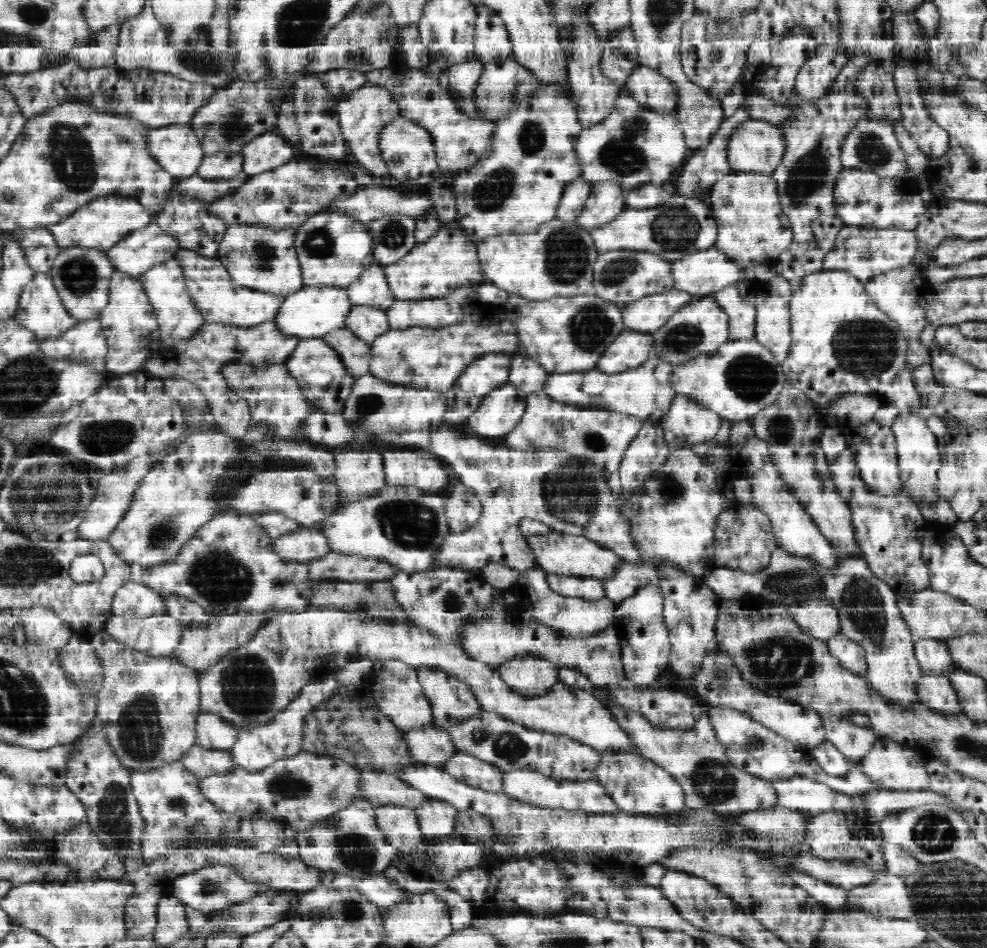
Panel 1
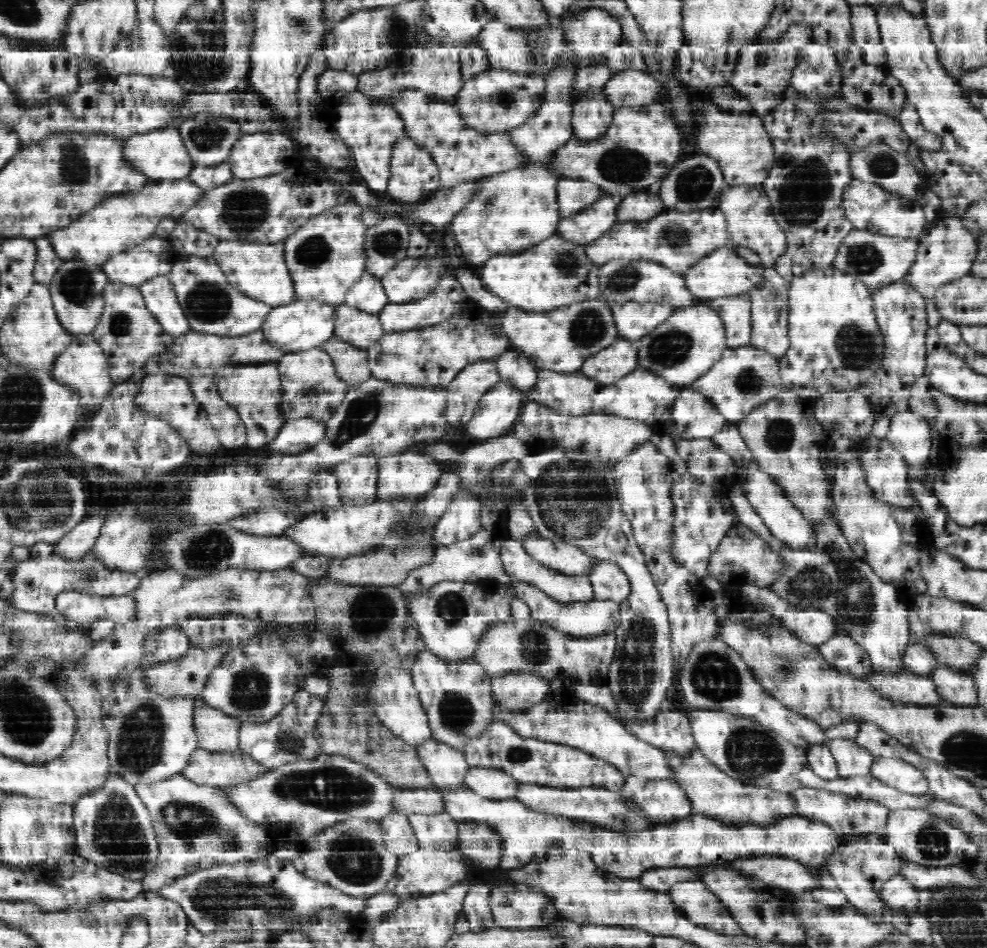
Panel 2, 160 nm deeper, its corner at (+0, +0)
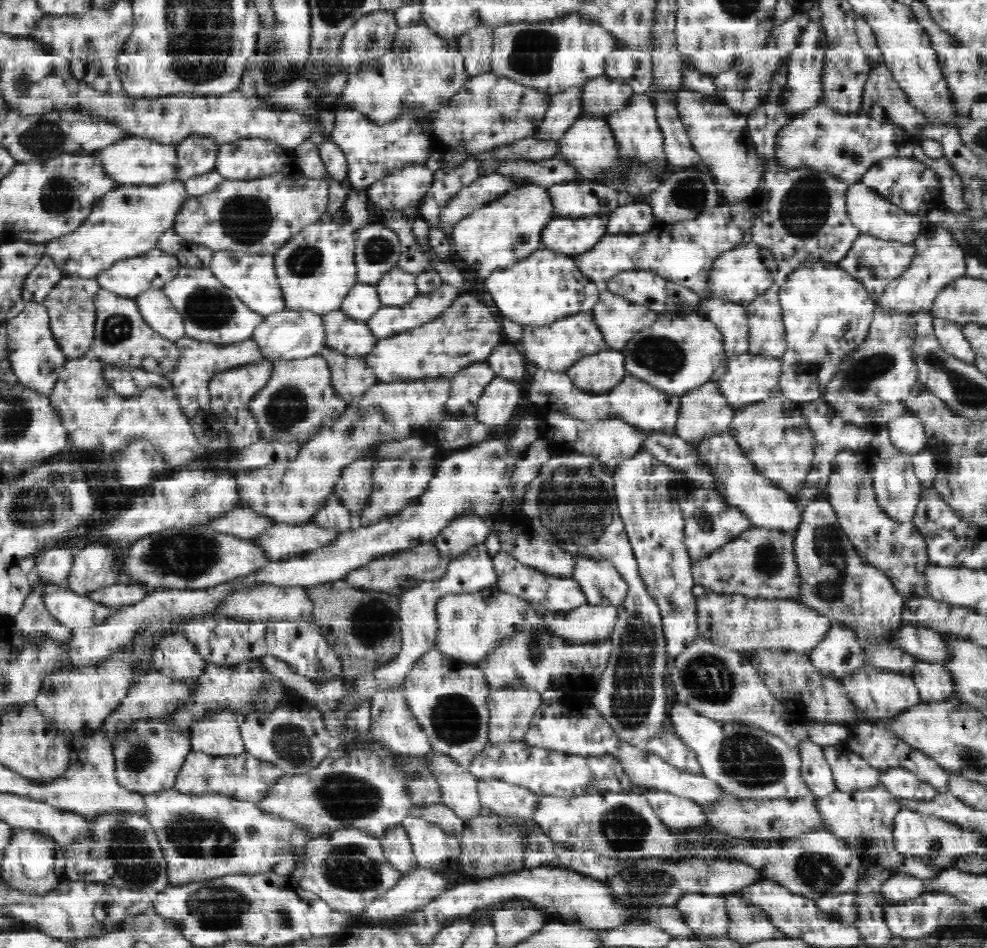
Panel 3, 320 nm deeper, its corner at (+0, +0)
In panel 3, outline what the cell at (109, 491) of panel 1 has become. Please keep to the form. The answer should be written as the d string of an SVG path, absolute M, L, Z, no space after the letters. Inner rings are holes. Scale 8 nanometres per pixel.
M70 543L61 548L52 548L39 552L35 558L34 570L40 578L40 582L60 583L67 578L73 565L74 556L78 552L75 544Z

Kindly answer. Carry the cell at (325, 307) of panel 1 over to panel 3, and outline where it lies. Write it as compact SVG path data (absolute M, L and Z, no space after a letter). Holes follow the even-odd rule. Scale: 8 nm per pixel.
M282 310L264 317L263 321L254 329L252 339L258 343L263 351L264 361L296 360L308 358L319 352L325 346L325 328L323 316L312 311Z

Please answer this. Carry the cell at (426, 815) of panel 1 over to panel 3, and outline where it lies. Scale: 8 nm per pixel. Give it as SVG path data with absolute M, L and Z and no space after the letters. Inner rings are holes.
M408 815L401 825L407 830L417 864L422 868L446 870L461 856L461 839L449 834L436 823Z

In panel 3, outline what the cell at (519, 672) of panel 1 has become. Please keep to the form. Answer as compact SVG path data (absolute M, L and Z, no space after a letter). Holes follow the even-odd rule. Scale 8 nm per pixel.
M502 686L489 691L489 743L522 742L543 703L540 693L527 688Z

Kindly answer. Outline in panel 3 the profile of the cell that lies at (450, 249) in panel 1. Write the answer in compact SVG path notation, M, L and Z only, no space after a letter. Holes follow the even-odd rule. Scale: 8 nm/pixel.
M398 266L389 270L377 282L379 299L383 306L402 306L410 302L418 291L415 276Z

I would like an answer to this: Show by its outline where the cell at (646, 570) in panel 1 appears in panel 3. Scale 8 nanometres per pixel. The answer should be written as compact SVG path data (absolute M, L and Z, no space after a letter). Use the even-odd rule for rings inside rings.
M576 557L570 576L580 584L587 603L594 606L620 606L628 595L628 584L609 561Z

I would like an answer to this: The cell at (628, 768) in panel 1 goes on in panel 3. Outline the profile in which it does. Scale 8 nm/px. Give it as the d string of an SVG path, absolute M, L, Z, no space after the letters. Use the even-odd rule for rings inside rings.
M654 788L644 791L645 799L656 816L671 831L707 824L701 806L692 800Z

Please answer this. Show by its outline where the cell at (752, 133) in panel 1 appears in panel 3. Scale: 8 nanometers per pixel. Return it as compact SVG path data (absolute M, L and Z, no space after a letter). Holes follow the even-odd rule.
M684 87L676 92L676 101L678 115L683 122L687 135L693 144L696 152L702 157L702 164L707 168L708 172L718 187L722 196L729 203L740 202L749 197L762 181L764 174L764 166L766 166L766 158L760 158L758 151L755 149L755 143L752 142L749 134L746 115L736 115L732 108L724 105L719 101L714 101L708 95L695 92Z

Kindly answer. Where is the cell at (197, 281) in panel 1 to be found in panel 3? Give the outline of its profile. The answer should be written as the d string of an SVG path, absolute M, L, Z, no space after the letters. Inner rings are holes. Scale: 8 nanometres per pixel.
M180 266L176 278L172 278L163 291L183 319L185 336L200 342L236 344L248 340L264 319L226 288L209 267Z

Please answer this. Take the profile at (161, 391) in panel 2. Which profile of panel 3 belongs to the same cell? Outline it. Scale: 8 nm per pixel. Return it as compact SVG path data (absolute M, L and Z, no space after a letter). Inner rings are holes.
M92 354L67 359L61 367L59 377L51 392L51 402L56 404L59 417L72 440L74 448L92 454L98 450L100 460L114 460L116 452L124 452L132 440L150 440L170 466L180 466L204 454L208 448L202 446L194 436L188 417L175 398L172 383L166 390L150 386L140 396L122 398L107 385L103 377L104 362Z

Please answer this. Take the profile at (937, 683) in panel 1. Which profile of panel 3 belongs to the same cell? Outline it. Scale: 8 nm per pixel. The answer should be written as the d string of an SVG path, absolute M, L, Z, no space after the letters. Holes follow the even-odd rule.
M865 665L863 669L855 670L847 677L840 678L847 697L854 703L855 710L863 711L870 722L879 722L884 718L894 718L901 712L921 703L919 690L914 679L907 673L894 672Z

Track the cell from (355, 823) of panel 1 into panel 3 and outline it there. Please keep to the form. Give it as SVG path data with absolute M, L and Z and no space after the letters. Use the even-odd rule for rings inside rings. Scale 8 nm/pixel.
M344 828L330 832L328 836L311 838L304 856L306 860L302 860L292 874L294 878L300 878L300 886L304 886L304 890L316 890L334 910L354 912L357 916L362 914L368 902L380 898L402 876L384 856L380 838L358 828Z

